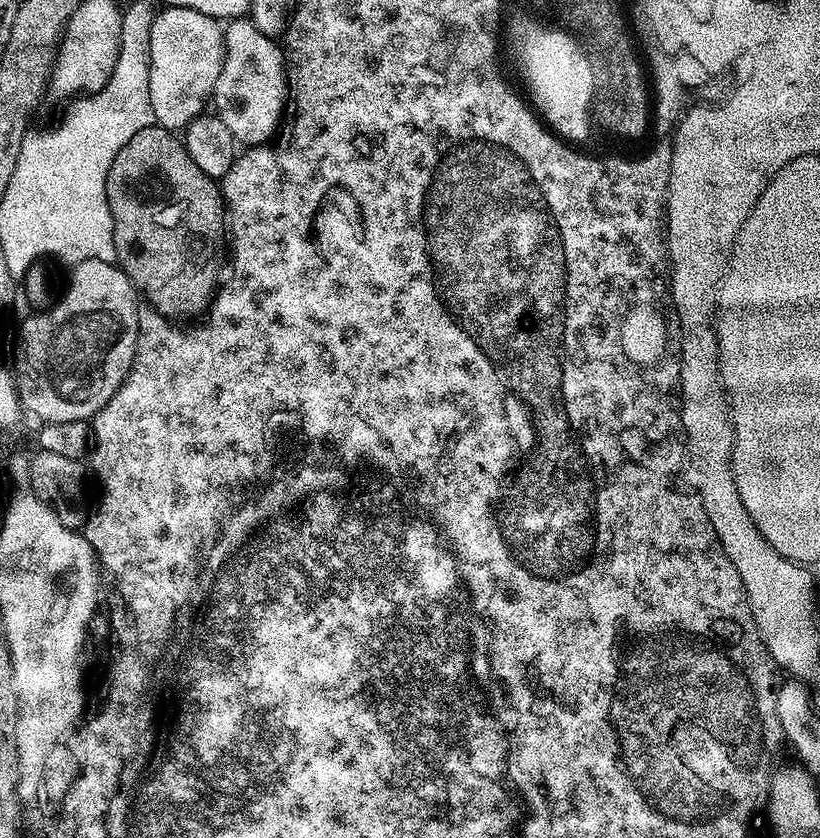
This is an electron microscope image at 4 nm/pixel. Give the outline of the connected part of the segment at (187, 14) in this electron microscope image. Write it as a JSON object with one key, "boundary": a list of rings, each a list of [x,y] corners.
{"boundary":[[[169,5],[151,24],[150,102],[156,123],[179,131],[203,113],[204,100],[211,97],[225,61],[224,31],[212,16],[186,7]]]}

